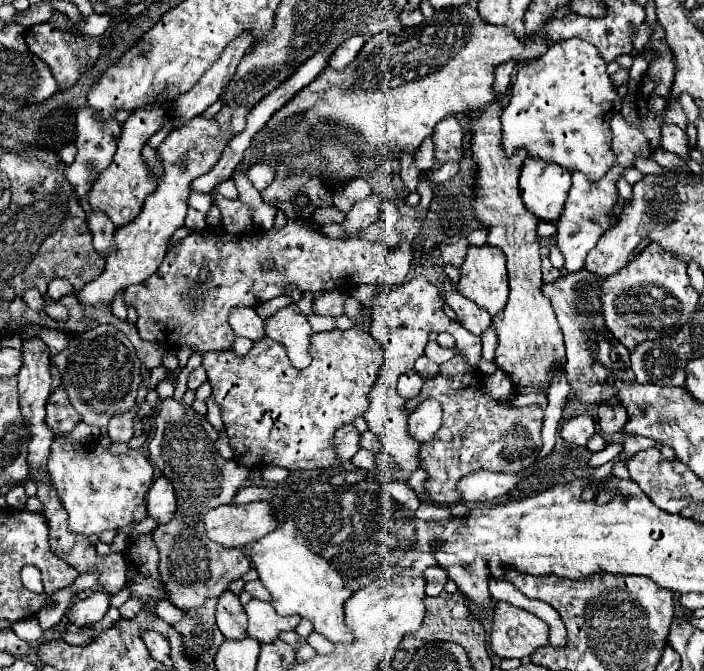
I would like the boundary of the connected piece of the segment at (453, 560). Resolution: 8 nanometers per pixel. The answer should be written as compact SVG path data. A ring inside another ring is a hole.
M435 551L435 557L439 561L439 567L447 571L447 577L457 583L463 595L467 595L471 601L485 605L491 601L489 593L489 577L487 577L487 565L483 559L477 559L475 563L459 563L455 555L447 555L443 551Z

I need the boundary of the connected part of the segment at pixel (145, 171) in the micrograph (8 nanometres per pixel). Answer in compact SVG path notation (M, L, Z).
M171 101L151 103L151 107L139 107L139 111L133 111L127 117L127 121L123 123L123 133L117 143L117 151L115 151L111 165L107 167L107 171L101 173L101 177L89 191L91 207L101 209L113 221L115 227L123 227L123 225L131 223L139 215L147 193L155 191L155 187L157 187L153 173L141 155L141 149L147 143L147 139L151 139L157 131L163 129L163 107L167 107L167 103L171 103Z

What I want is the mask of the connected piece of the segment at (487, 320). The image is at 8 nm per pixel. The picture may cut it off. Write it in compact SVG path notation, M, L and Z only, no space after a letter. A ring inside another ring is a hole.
M449 281L445 283L445 289L447 289L445 301L447 301L447 305L457 313L457 317L459 317L461 323L463 323L463 327L465 327L467 331L475 333L477 337L481 337L481 333L491 325L491 315L489 315L485 309L477 307L473 301L465 299L463 295L459 295Z

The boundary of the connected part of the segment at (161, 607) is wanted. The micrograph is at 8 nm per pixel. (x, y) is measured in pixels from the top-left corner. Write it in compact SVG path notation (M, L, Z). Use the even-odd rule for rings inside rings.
M169 601L157 603L157 615L159 615L163 621L167 621L169 625L175 623L175 621L179 621L179 619L183 619L183 613L181 613L179 609L175 609Z

